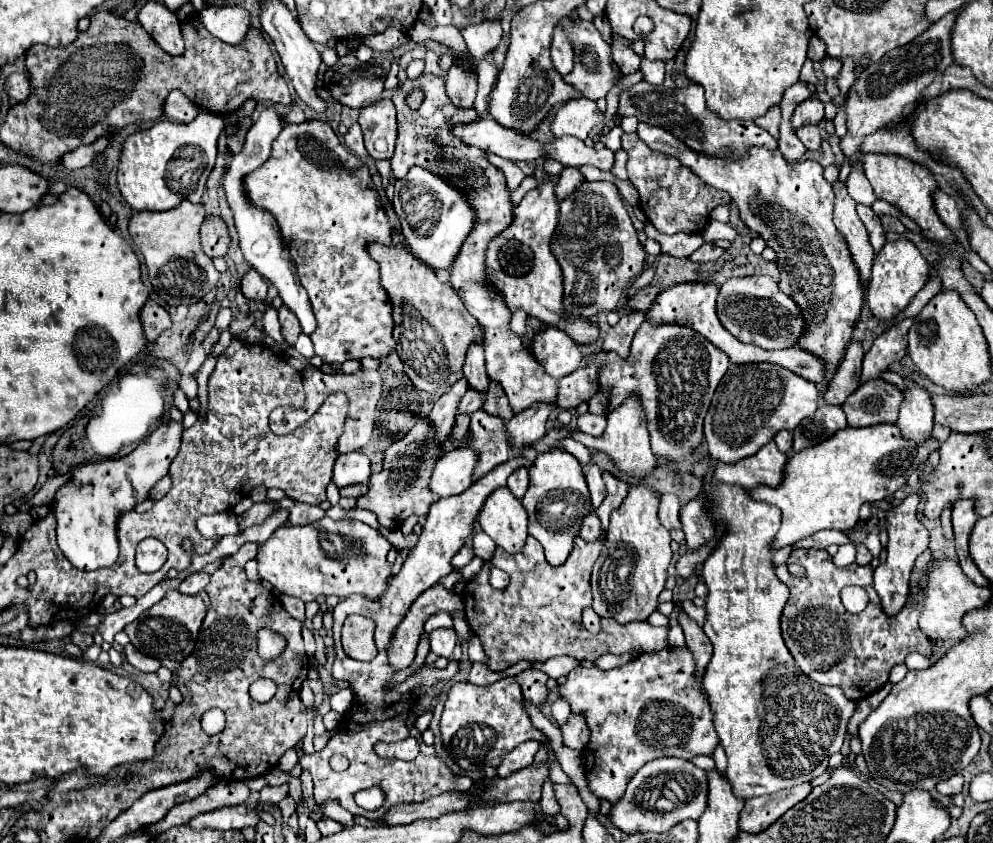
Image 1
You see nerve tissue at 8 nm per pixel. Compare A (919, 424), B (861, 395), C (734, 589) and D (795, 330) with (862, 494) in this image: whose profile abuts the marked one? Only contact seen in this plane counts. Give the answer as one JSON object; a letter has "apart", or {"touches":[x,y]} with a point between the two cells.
{"A":{"touches":[908,437]},"B":{"touches":[871,425]},"C":{"touches":[773,505]},"D":"apart"}

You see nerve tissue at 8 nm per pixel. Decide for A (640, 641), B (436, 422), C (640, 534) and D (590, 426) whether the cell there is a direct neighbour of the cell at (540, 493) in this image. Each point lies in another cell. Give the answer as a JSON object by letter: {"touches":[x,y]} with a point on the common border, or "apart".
{"A":{"touches":[544,553]},"B":"apart","C":"apart","D":"apart"}

